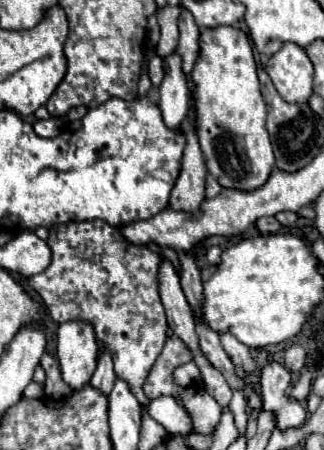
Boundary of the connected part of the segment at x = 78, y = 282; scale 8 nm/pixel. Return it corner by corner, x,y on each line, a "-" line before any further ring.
99,219
49,227
49,245
53,261
43,273
31,277
29,285
39,293
53,321
83,319
93,323
97,339
109,347
115,373
133,387
133,393
145,407
149,399
141,387
167,339
167,319
159,299
157,277
165,257
147,247
125,243
119,229

